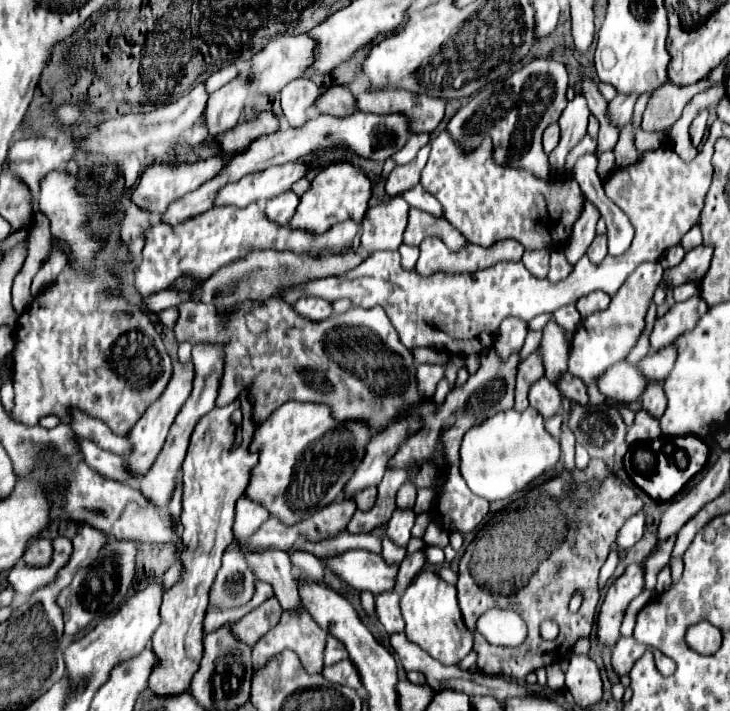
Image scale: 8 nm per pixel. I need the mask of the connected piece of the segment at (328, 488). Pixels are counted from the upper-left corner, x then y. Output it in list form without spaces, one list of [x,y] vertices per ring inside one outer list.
[[[288,401],[280,409],[276,409],[276,413],[272,413],[272,417],[268,417],[264,423],[260,423],[254,431],[252,449],[258,451],[260,461],[252,471],[250,485],[246,487],[244,497],[260,503],[280,523],[284,523],[288,527],[296,525],[296,523],[312,517],[312,513],[320,511],[328,503],[336,501],[340,497],[340,493],[344,493],[344,485],[356,471],[356,465],[360,463],[360,459],[364,457],[364,447],[368,441],[370,441],[370,431],[362,423],[332,421],[330,409],[326,405]]]

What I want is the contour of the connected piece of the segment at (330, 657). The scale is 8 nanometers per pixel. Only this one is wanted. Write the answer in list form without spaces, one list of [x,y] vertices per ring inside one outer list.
[[[328,635],[326,639],[326,647],[324,647],[324,665],[334,665],[342,659],[348,659],[348,651],[344,647],[342,641],[338,641],[336,637]]]

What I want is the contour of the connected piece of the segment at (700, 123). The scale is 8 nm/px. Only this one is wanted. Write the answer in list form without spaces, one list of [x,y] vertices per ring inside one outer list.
[[[702,111],[690,125],[690,139],[692,139],[692,145],[698,147],[702,137],[704,137],[704,131],[706,131],[706,121],[708,121],[708,111]]]

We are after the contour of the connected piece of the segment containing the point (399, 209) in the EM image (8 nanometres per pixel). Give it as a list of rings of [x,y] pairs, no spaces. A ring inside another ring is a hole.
[[[392,197],[388,203],[370,207],[362,219],[360,249],[366,253],[396,251],[402,245],[408,209],[410,205],[402,197]]]

